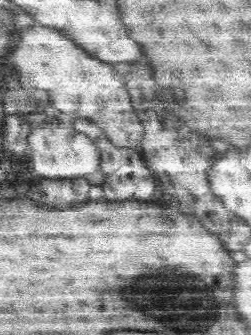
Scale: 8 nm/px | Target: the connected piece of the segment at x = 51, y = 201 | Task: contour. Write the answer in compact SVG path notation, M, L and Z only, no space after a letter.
M85 177L43 179L33 185L27 193L29 201L41 205L69 205L69 203L83 202L89 198L89 180Z

